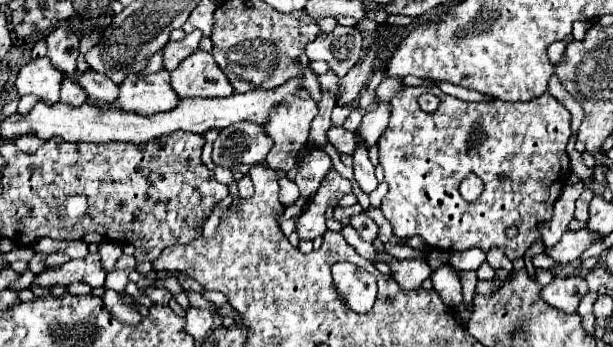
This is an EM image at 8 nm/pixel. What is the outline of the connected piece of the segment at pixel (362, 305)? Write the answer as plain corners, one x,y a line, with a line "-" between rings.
335,263
331,267
333,285
345,305
355,313
371,311
377,297
377,283
371,273
357,265

